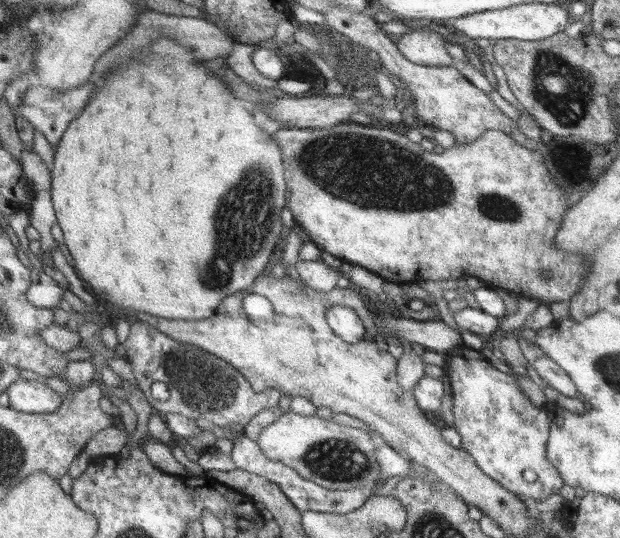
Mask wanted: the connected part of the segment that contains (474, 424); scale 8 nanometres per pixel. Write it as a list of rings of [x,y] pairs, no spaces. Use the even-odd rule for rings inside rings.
[[[465,346],[454,348],[444,356],[445,364],[448,366],[447,377],[450,378],[454,398],[452,408],[454,428],[462,438],[460,449],[470,454],[487,475],[526,502],[530,503],[559,493],[564,484],[563,477],[559,469],[547,459],[548,430],[551,430],[551,419],[548,418],[548,412],[532,404],[532,401],[523,394],[518,384],[518,376],[510,376],[496,370],[490,362],[482,358],[482,352]],[[526,470],[536,472],[534,482],[524,479]]]

